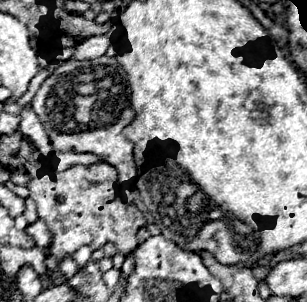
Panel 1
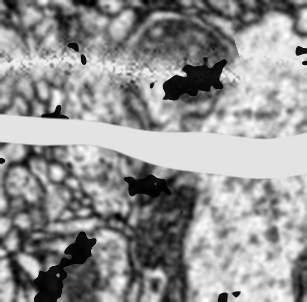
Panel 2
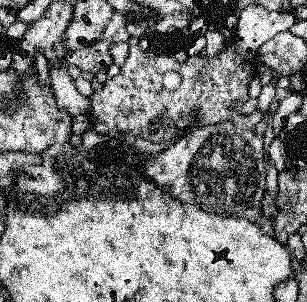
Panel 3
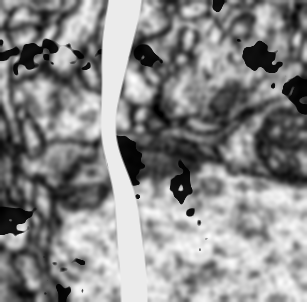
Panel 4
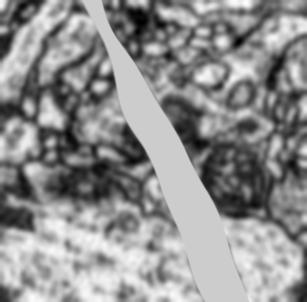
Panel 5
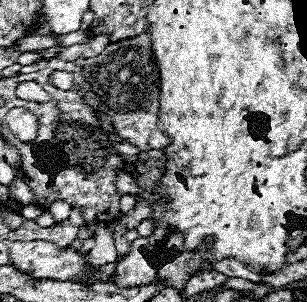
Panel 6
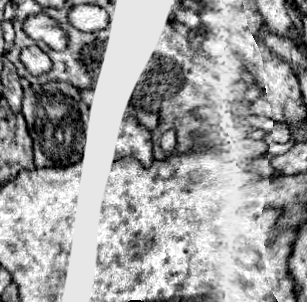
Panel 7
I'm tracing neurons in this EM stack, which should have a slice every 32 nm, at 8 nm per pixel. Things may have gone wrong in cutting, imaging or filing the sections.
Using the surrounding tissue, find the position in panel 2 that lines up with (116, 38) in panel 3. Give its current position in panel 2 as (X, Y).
(47, 170)

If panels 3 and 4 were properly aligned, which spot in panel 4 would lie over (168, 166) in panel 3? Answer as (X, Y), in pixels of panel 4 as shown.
(234, 143)

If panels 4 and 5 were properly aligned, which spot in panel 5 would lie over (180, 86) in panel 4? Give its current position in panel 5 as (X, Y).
(88, 113)

